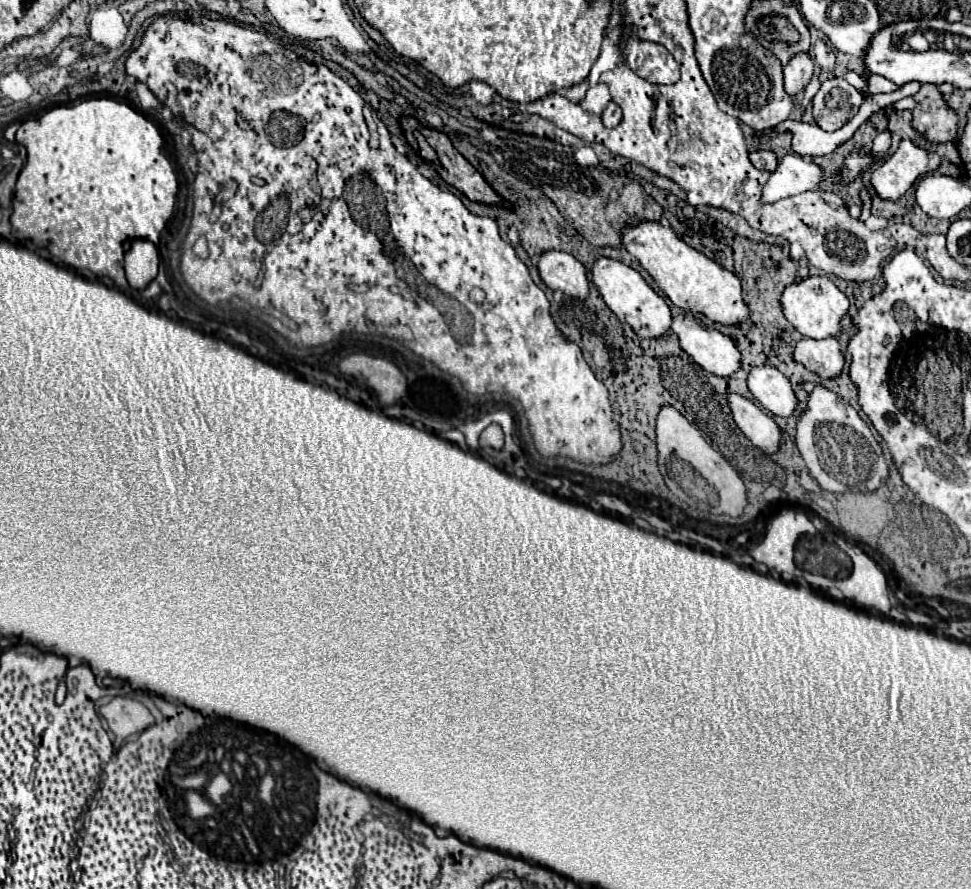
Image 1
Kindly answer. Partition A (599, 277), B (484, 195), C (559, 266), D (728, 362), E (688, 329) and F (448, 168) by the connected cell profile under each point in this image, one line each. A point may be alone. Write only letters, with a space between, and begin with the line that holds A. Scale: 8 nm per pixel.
A
B F
C
D E

